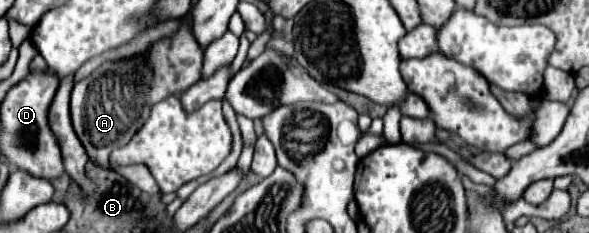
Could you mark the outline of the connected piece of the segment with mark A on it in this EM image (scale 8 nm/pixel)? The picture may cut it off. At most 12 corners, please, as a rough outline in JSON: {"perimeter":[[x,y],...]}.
{"perimeter":[[185,16],[145,54],[103,62],[71,92],[89,158],[201,78]]}

